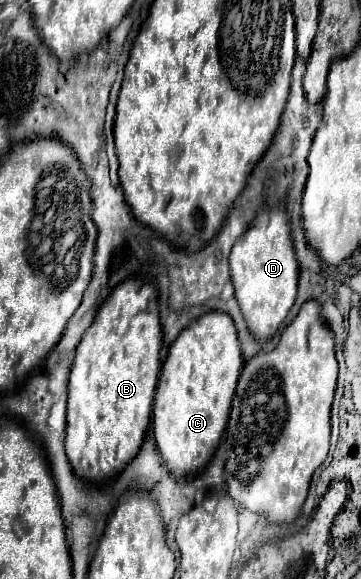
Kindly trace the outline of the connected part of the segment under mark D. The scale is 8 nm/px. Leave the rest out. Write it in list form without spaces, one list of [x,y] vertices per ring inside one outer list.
[[[274,206],[258,212],[252,228],[232,248],[230,274],[250,334],[260,340],[270,340],[288,316],[298,286],[298,260],[292,246],[290,220],[284,210]]]

